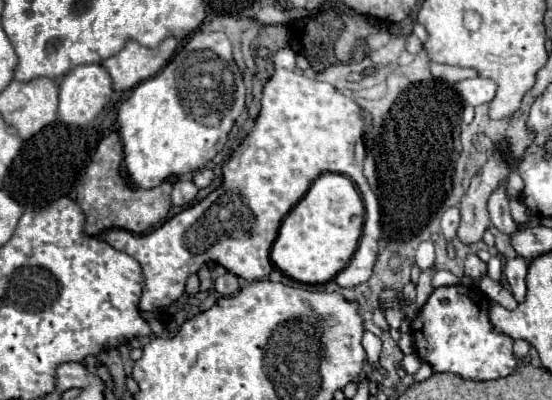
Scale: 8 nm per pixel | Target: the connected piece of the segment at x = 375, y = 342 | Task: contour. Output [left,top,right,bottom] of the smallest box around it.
[362,333,382,365]

